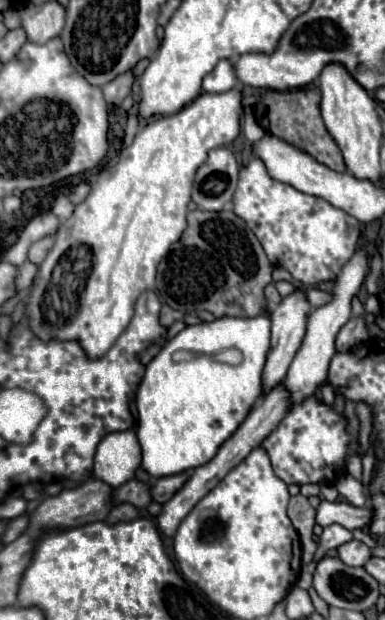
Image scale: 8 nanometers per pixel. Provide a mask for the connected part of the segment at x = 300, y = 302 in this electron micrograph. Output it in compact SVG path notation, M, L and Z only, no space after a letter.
M297 287L291 295L287 295L271 311L271 321L273 321L273 327L271 327L271 351L269 351L269 357L267 357L265 371L263 371L265 391L269 391L277 383L281 383L281 379L287 375L287 369L289 369L293 357L297 355L297 349L303 345L303 339L305 339L305 333L307 333L307 317L309 317L309 313L311 313L311 305L309 305L307 293L301 287Z

